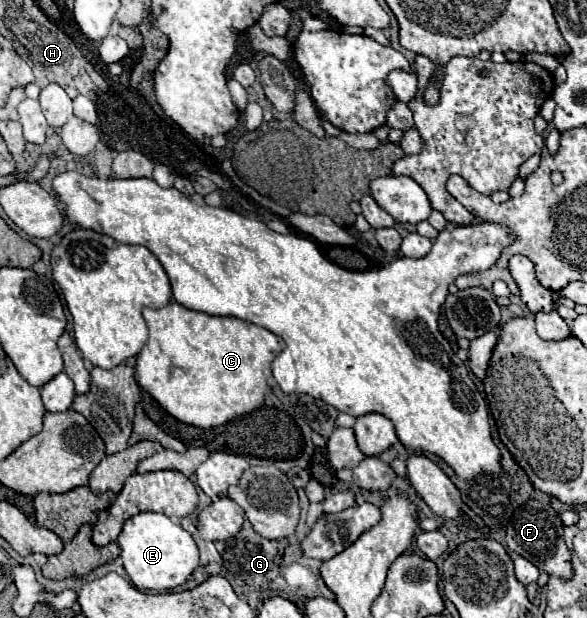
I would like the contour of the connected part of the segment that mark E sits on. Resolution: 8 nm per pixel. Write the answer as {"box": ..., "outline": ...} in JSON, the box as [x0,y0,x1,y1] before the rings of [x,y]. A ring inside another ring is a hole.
{"box":[117,512,199,592],"outline":[[[141,512],[129,518],[123,524],[117,544],[121,548],[123,566],[131,582],[139,590],[155,590],[155,592],[173,590],[185,584],[199,564],[199,550],[191,534],[183,530],[177,522],[173,522],[169,516],[157,512]]]}

